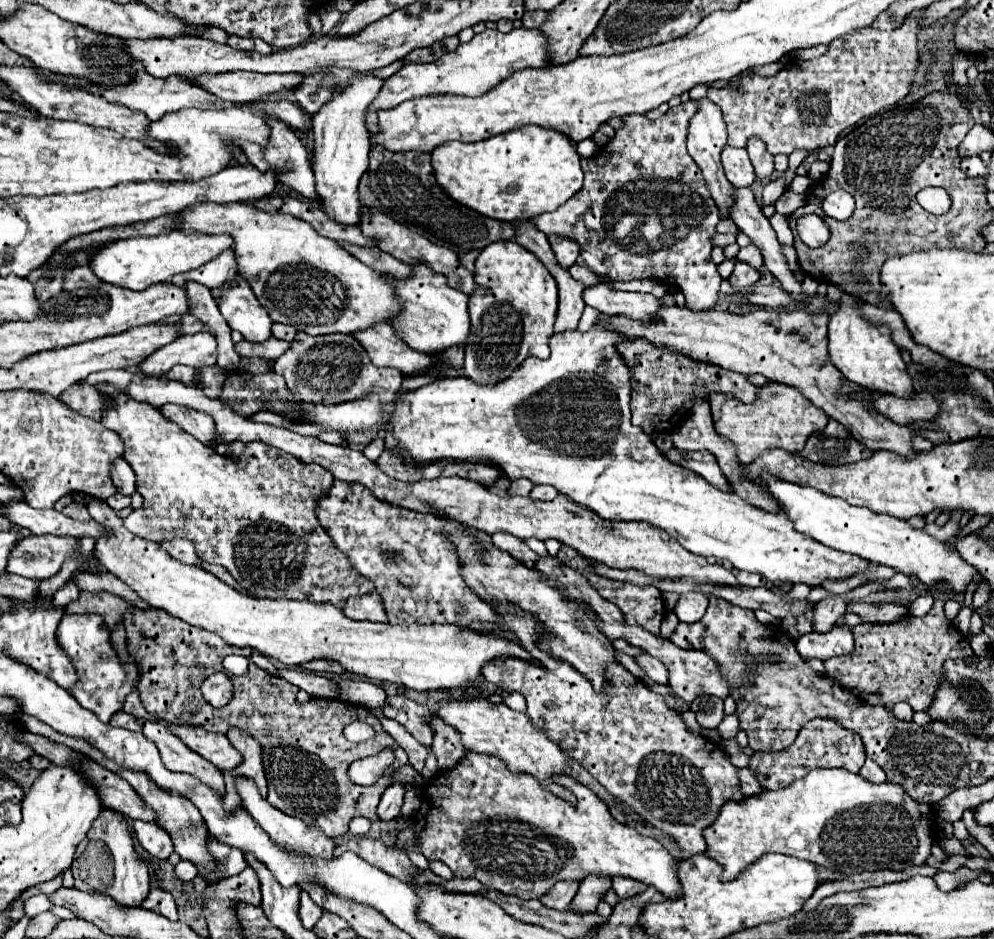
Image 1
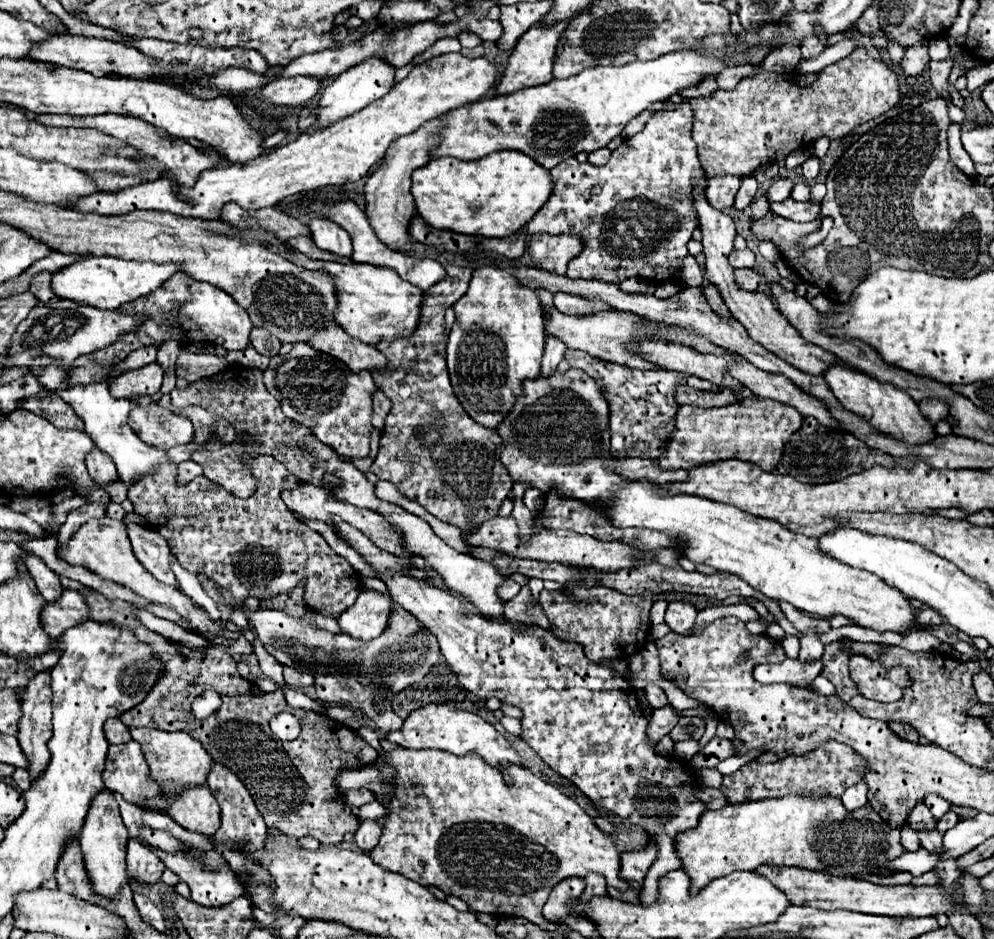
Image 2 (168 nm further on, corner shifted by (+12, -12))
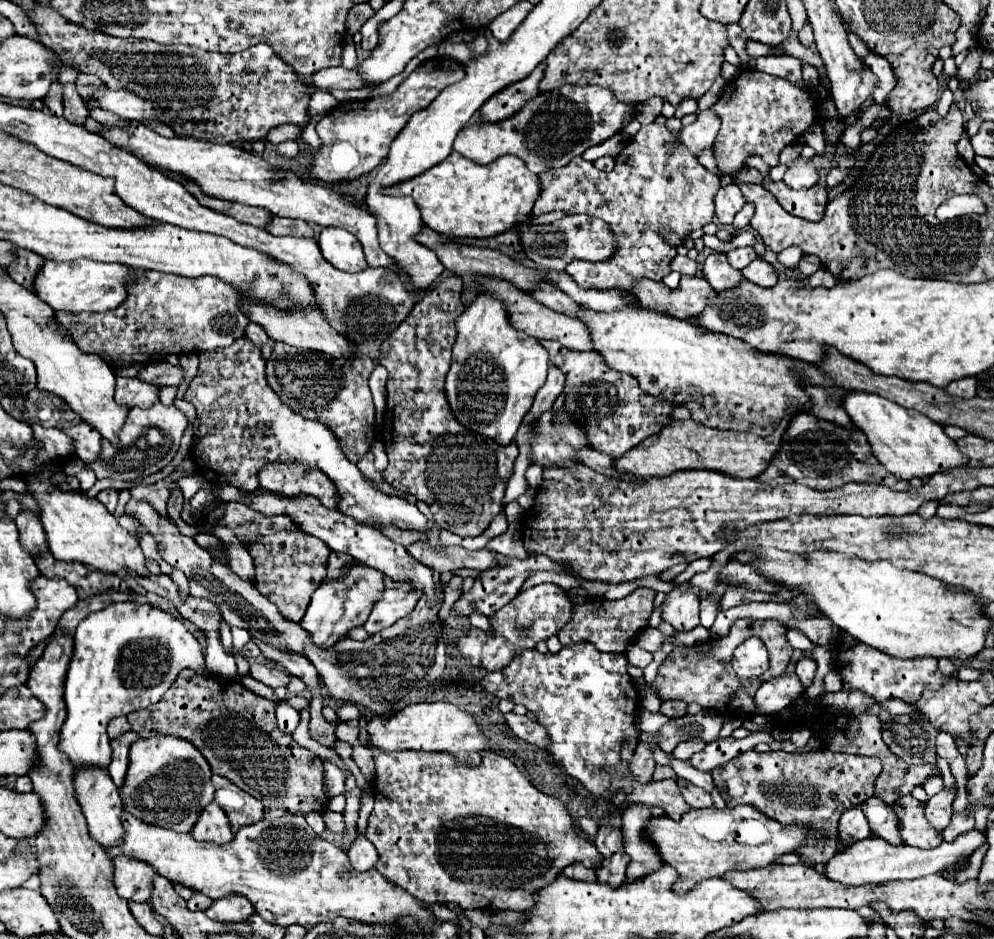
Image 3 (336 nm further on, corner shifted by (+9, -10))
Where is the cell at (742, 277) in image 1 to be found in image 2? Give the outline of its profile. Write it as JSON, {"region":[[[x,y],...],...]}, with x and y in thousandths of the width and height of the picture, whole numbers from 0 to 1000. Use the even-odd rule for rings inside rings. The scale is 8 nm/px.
{"region":[[[747,285],[747,288],[739,288],[739,298],[741,298],[741,305],[743,307],[749,307],[749,309],[762,309],[762,302],[764,302],[764,290],[758,288],[758,285]]]}

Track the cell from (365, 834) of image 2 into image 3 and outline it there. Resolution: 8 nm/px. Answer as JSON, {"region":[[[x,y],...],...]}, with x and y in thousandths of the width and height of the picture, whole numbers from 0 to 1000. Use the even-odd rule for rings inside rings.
{"region":[[[358,892],[354,903],[350,905],[350,914],[354,918],[354,924],[358,924],[360,929],[368,929],[370,924],[374,927],[380,918],[380,912],[378,912],[378,903],[368,895],[368,892]]]}

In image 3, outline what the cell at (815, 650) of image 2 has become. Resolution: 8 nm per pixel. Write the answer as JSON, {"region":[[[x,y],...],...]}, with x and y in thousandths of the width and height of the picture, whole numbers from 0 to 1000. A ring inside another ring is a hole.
{"region":[[[807,701],[801,707],[801,720],[805,720],[805,726],[809,726],[809,731],[813,733],[819,724],[819,716],[821,716],[821,705],[815,701]]]}

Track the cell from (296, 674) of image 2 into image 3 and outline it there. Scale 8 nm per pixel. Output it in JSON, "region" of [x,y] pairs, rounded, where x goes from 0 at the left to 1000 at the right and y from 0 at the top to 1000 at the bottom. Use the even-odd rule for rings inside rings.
{"region":[[[252,705],[252,720],[254,720],[256,724],[272,731],[272,733],[288,731],[288,728],[292,726],[292,722],[290,722],[286,716],[278,714],[278,711],[272,711],[272,709],[264,707],[264,705]]]}

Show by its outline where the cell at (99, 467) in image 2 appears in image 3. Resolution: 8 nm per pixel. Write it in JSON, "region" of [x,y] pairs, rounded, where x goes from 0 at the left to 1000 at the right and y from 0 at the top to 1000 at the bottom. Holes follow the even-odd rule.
{"region":[[[80,449],[80,454],[72,454],[64,458],[74,469],[74,481],[82,492],[95,492],[101,481],[101,460],[91,456],[89,449]]]}

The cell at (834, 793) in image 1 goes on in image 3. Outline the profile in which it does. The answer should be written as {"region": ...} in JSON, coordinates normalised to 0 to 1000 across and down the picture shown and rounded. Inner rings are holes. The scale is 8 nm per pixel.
{"region":[[[759,858],[692,863],[684,875],[672,869],[656,871],[652,875],[652,892],[656,892],[656,899],[664,905],[668,920],[680,924],[682,929],[682,937],[676,944],[680,952],[692,950],[704,937],[726,933],[732,927],[759,927],[775,922],[783,912],[805,903],[811,897],[811,888],[813,884],[809,880],[787,880],[763,865]]]}

